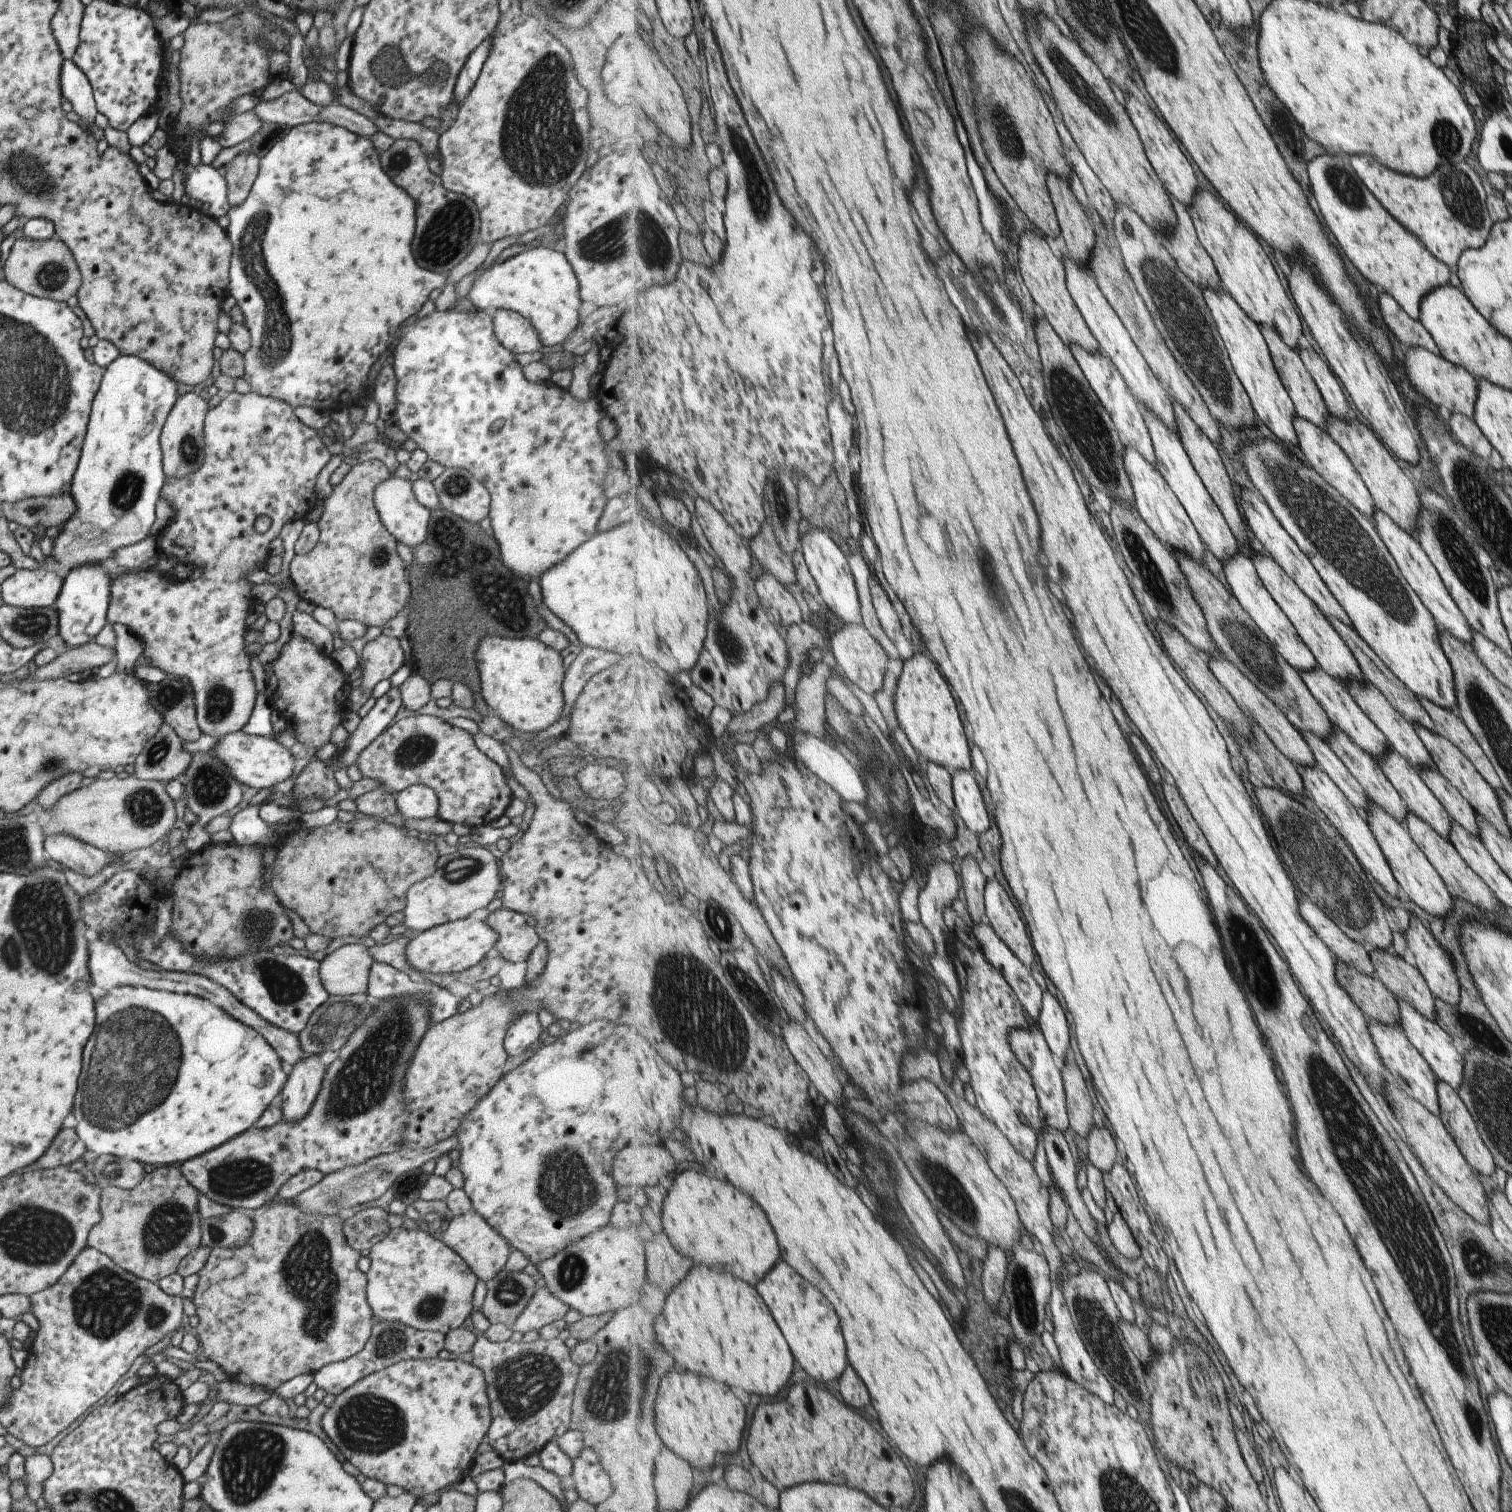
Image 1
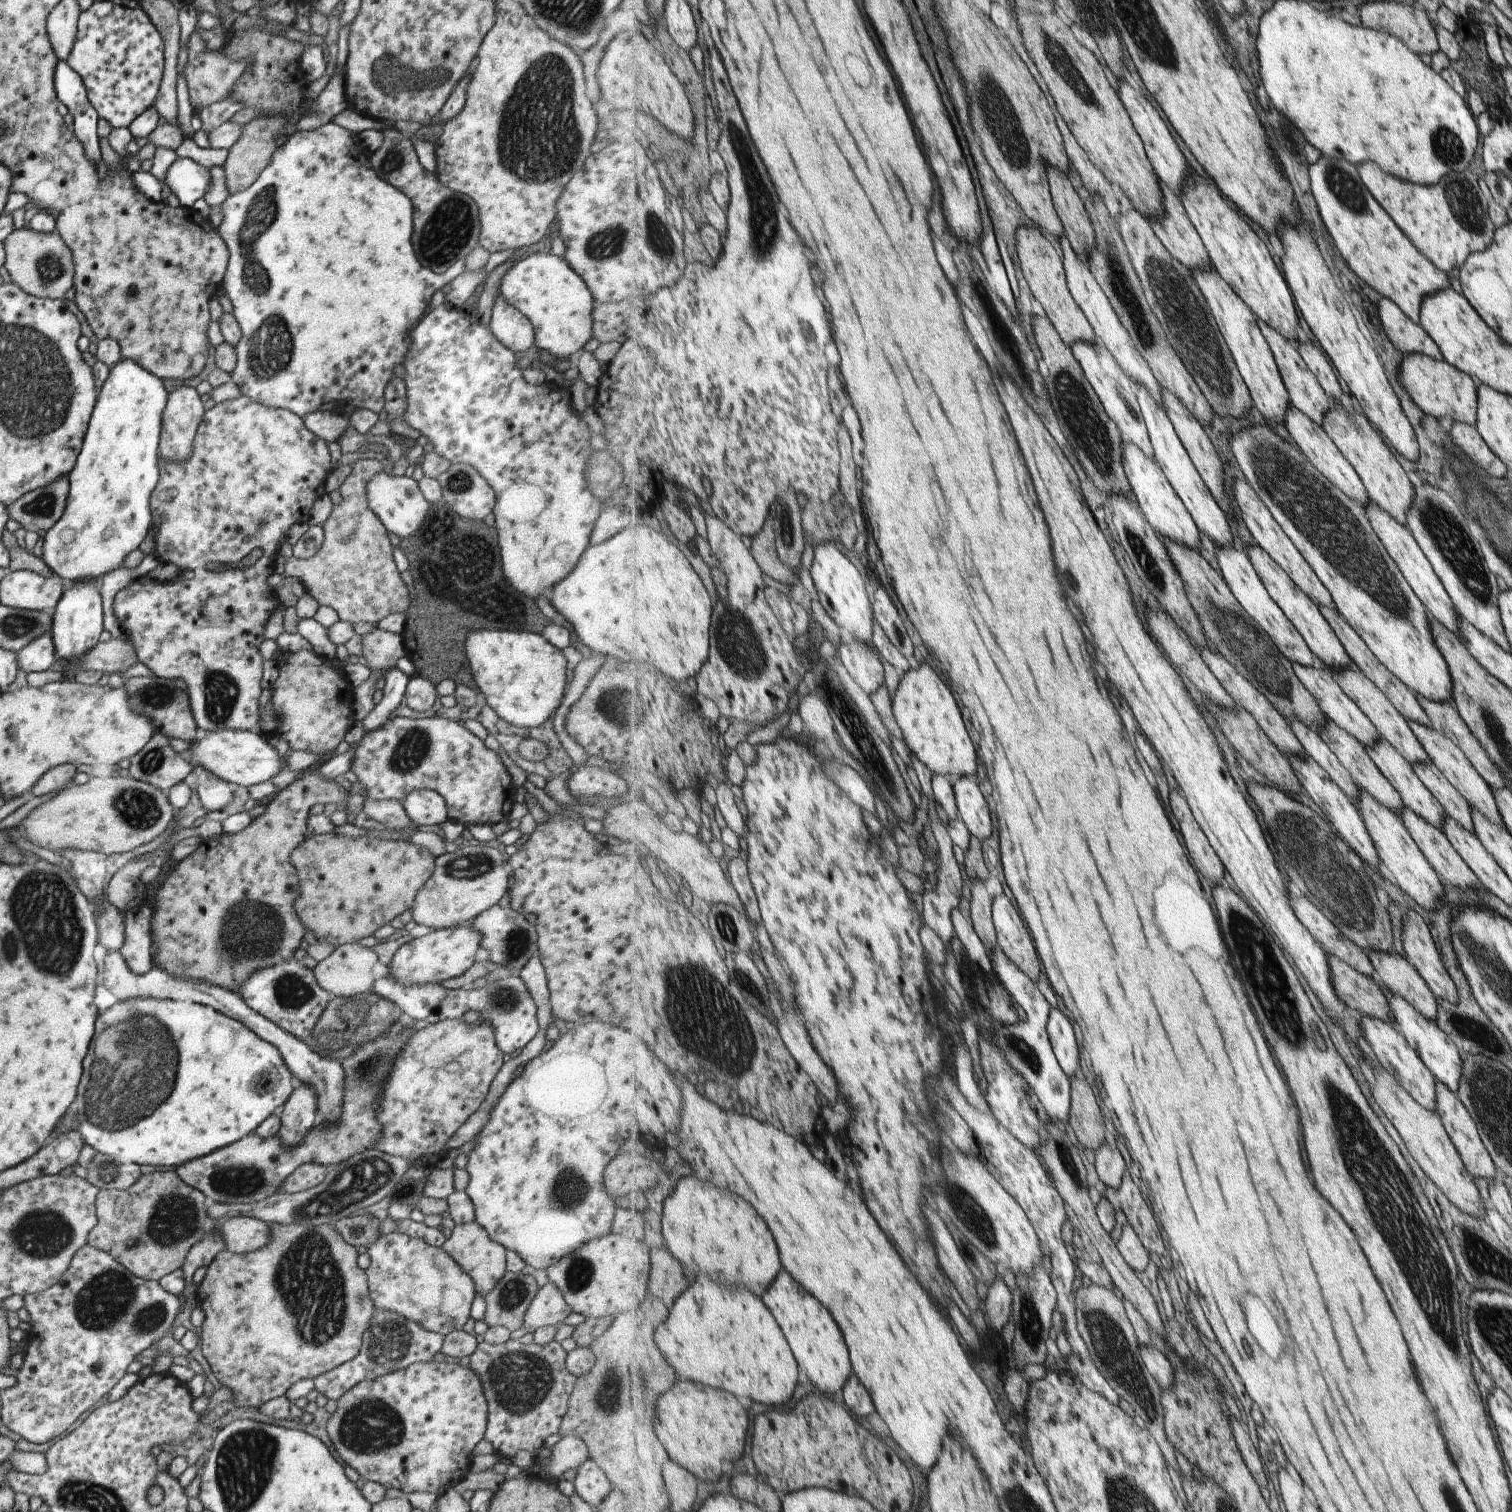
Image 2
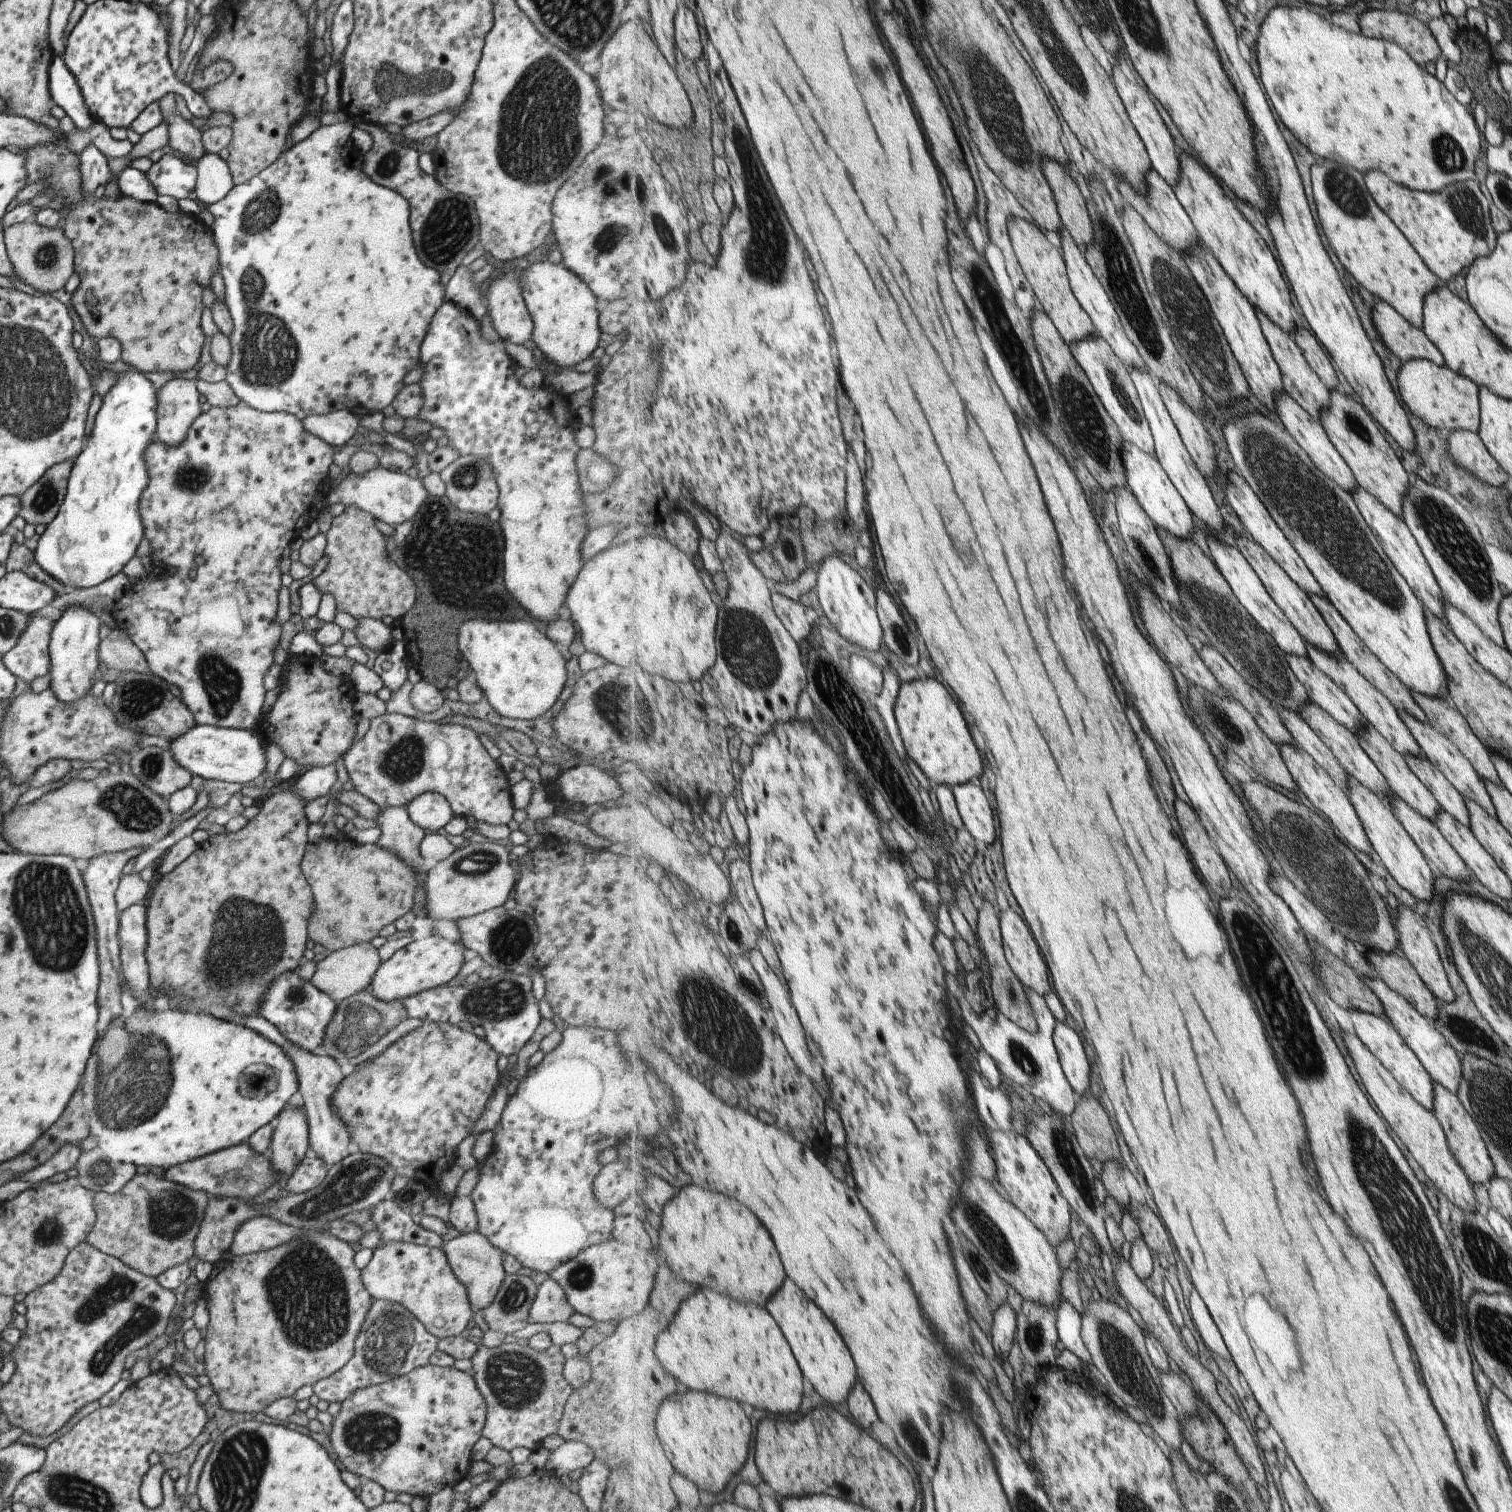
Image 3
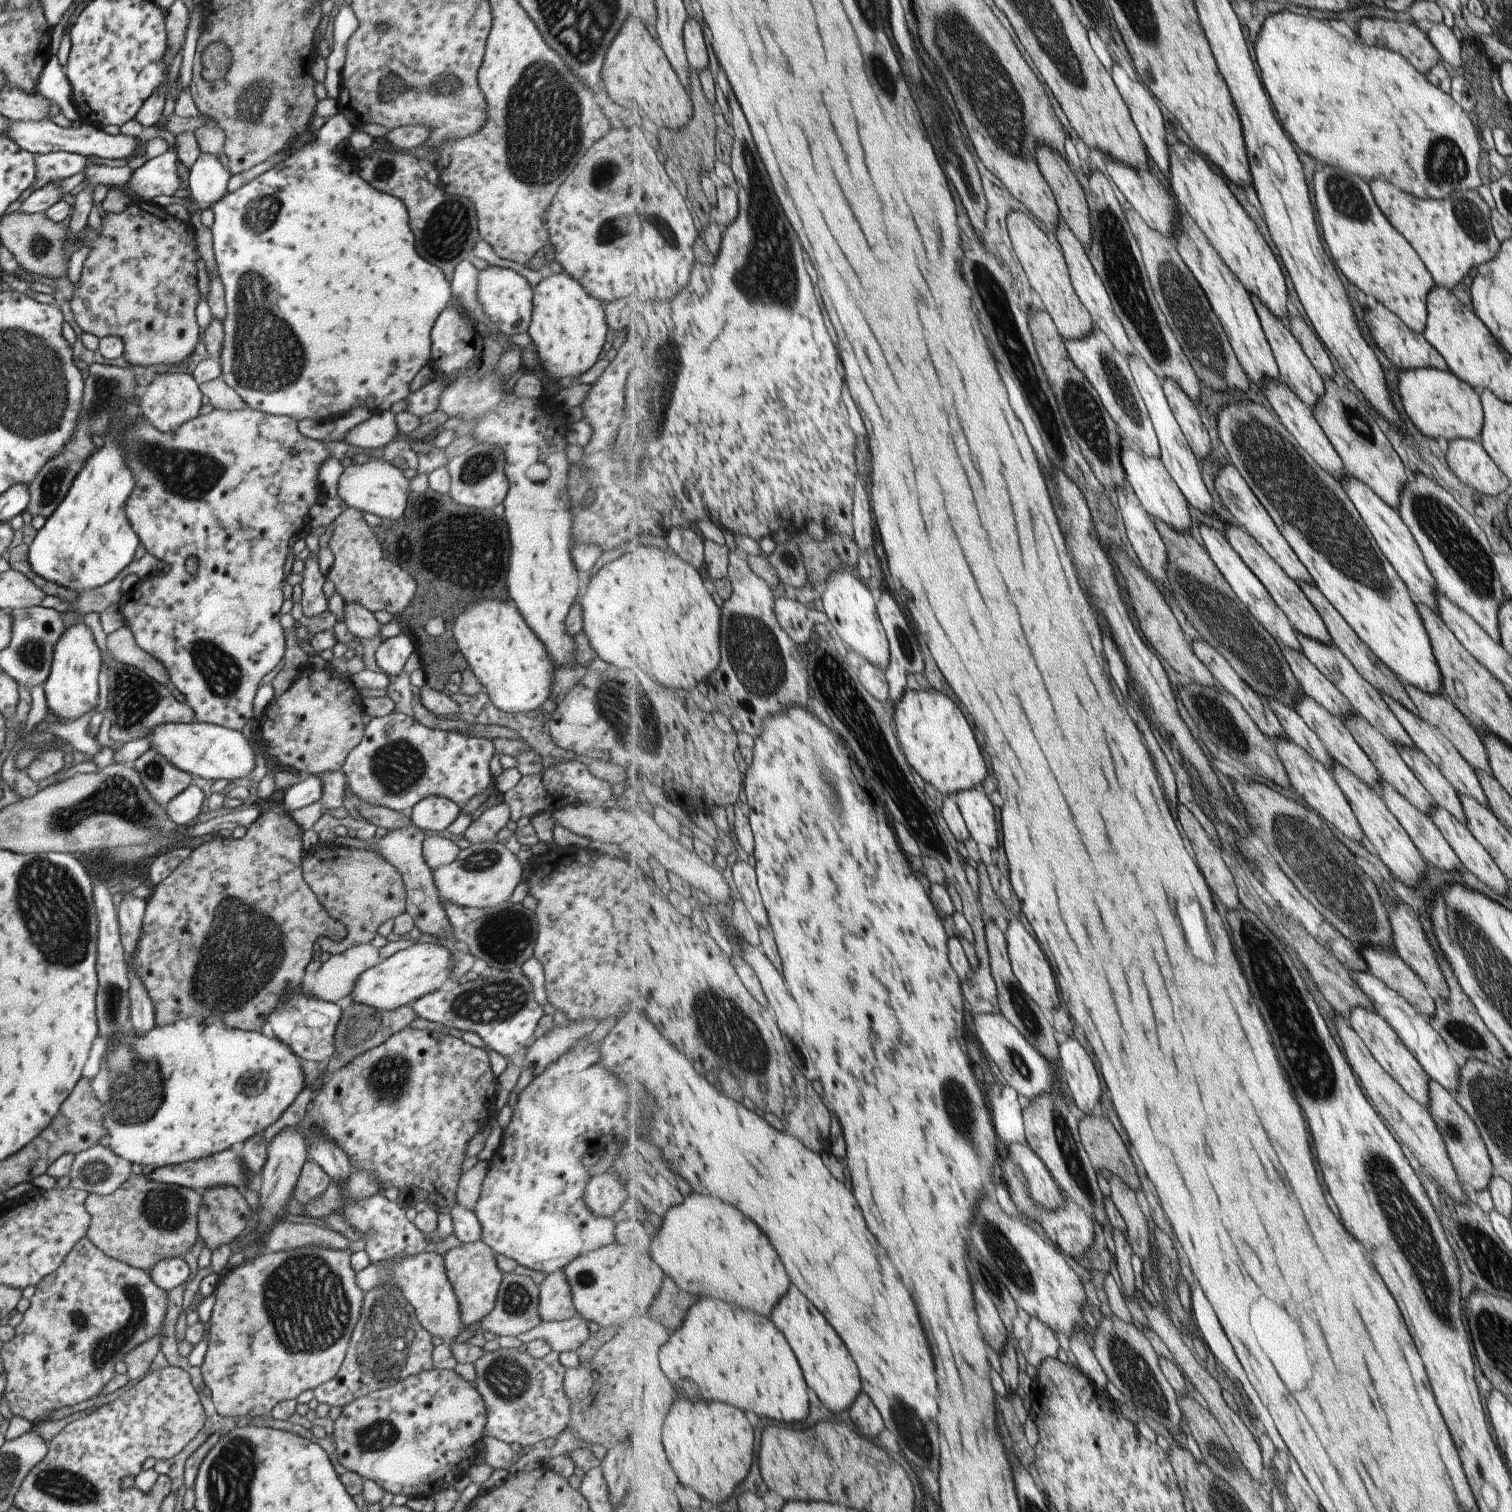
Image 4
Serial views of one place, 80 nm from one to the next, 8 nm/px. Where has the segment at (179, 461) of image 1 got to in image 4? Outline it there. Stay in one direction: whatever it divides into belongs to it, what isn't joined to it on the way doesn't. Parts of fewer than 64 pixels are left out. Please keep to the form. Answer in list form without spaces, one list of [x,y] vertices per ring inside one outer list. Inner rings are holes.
[[[161,372],[139,391],[139,408],[142,417],[161,434],[177,432],[186,421],[198,416],[201,408],[201,392],[192,376],[185,372]]]

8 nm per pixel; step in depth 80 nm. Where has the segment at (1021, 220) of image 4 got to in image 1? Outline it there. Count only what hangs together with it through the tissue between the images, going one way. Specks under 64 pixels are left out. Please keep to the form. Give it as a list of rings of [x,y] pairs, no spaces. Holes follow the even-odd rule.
[[[1026,230],[1020,236],[1020,271],[1026,285],[1031,291],[1034,302],[1042,307],[1049,322],[1056,328],[1057,334],[1069,345],[1081,345],[1089,352],[1100,350],[1100,342],[1089,328],[1088,321],[1073,300],[1069,292],[1068,282],[1065,282],[1066,266],[1055,256],[1049,242],[1041,238],[1041,232]]]

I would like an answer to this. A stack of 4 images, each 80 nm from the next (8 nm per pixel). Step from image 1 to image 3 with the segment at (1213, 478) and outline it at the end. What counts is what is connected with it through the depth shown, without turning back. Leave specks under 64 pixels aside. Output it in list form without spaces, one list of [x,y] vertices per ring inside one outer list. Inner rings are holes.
[[[1160,382],[1160,394],[1197,468],[1205,477],[1214,477],[1217,470],[1215,444],[1209,436],[1209,430],[1201,422],[1200,414],[1193,411],[1193,408],[1169,384]]]

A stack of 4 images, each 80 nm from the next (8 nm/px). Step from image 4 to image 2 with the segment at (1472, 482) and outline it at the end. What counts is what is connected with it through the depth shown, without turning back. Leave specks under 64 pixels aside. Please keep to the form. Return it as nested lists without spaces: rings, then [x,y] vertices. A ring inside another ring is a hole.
[[[1453,421],[1448,435],[1461,454],[1490,477],[1505,477],[1506,466],[1486,447],[1475,426]]]

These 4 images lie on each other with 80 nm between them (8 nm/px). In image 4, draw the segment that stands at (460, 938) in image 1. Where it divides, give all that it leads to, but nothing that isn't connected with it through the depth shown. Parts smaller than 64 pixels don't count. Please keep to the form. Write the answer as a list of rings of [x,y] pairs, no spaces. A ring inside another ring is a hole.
[[[437,942],[415,943],[365,970],[359,976],[358,984],[353,984],[349,998],[377,1010],[395,1010],[411,1005],[417,998],[440,989],[451,975],[451,963],[453,957],[443,945]]]

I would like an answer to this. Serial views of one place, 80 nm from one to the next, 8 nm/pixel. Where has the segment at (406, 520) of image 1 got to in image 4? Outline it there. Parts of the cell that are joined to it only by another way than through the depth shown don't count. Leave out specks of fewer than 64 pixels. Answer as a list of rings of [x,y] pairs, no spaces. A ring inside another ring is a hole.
[[[371,458],[365,464],[347,465],[346,468],[343,468],[334,498],[339,498],[346,507],[352,507],[357,511],[370,513],[391,522],[391,520],[401,518],[409,496],[419,494],[419,492],[423,494],[425,490],[428,490],[427,485],[427,476],[424,474],[416,473],[415,476],[407,479],[399,469],[389,462]]]

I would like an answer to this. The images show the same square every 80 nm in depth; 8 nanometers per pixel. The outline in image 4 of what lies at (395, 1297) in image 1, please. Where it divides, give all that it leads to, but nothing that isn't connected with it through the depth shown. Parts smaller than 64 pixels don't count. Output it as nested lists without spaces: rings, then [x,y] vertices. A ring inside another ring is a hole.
[[[419,1252],[413,1256],[399,1256],[399,1258],[389,1258],[377,1264],[369,1264],[360,1272],[355,1273],[355,1284],[364,1292],[375,1290],[379,1284],[395,1286],[397,1292],[413,1308],[419,1325],[431,1337],[441,1338],[445,1344],[451,1343],[464,1328],[459,1304],[457,1304],[453,1286],[449,1284],[449,1278],[445,1274],[443,1256],[440,1254]]]

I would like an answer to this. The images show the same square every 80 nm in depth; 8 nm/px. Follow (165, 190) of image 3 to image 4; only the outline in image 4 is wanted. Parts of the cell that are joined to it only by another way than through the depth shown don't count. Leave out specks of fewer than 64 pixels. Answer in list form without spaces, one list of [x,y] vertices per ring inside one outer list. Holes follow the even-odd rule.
[[[174,144],[172,147],[174,150],[166,150],[160,156],[147,160],[139,168],[133,170],[129,182],[123,188],[111,186],[111,189],[119,190],[125,195],[135,194],[137,198],[132,203],[150,204],[153,197],[159,195],[174,196],[182,179],[178,176],[175,167],[177,150]]]

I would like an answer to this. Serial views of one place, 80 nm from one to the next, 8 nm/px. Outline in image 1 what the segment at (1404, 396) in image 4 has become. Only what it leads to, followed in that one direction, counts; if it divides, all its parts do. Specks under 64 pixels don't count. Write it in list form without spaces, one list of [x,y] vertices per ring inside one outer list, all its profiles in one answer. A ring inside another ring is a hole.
[[[1419,347],[1406,351],[1403,364],[1409,384],[1419,396],[1422,396],[1422,399],[1431,403],[1435,408],[1443,404],[1451,414],[1457,413],[1472,420],[1479,389],[1479,381],[1472,376],[1472,373],[1446,361],[1441,355],[1435,356],[1427,349]]]

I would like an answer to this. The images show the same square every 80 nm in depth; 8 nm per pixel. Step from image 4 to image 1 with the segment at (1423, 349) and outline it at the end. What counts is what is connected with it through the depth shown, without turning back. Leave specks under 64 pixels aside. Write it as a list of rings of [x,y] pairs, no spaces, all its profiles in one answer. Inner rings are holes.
[[[1385,292],[1381,293],[1378,296],[1378,309],[1383,318],[1383,326],[1393,333],[1401,346],[1407,346],[1407,350],[1413,347],[1424,348],[1435,356],[1440,355],[1439,349],[1428,331],[1421,326],[1419,320],[1413,320],[1397,304],[1395,298]]]

